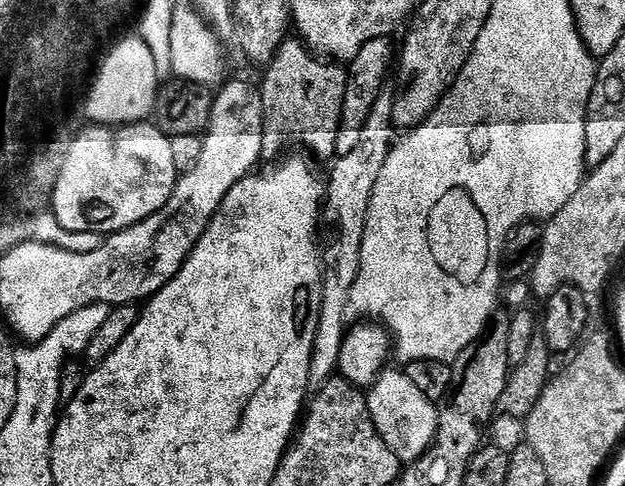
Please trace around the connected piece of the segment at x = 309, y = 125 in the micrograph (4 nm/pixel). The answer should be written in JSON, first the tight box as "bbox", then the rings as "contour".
{"bbox":[260,39,347,162],"contour":[[[287,39],[278,48],[269,65],[265,66],[263,73],[266,73],[262,81],[260,80],[262,114],[264,115],[263,158],[278,159],[283,156],[282,149],[288,148],[289,145],[303,145],[307,149],[305,150],[307,154],[315,153],[320,160],[329,162],[336,154],[336,139],[340,135],[342,126],[347,70],[341,64],[323,59],[305,41]]]}

